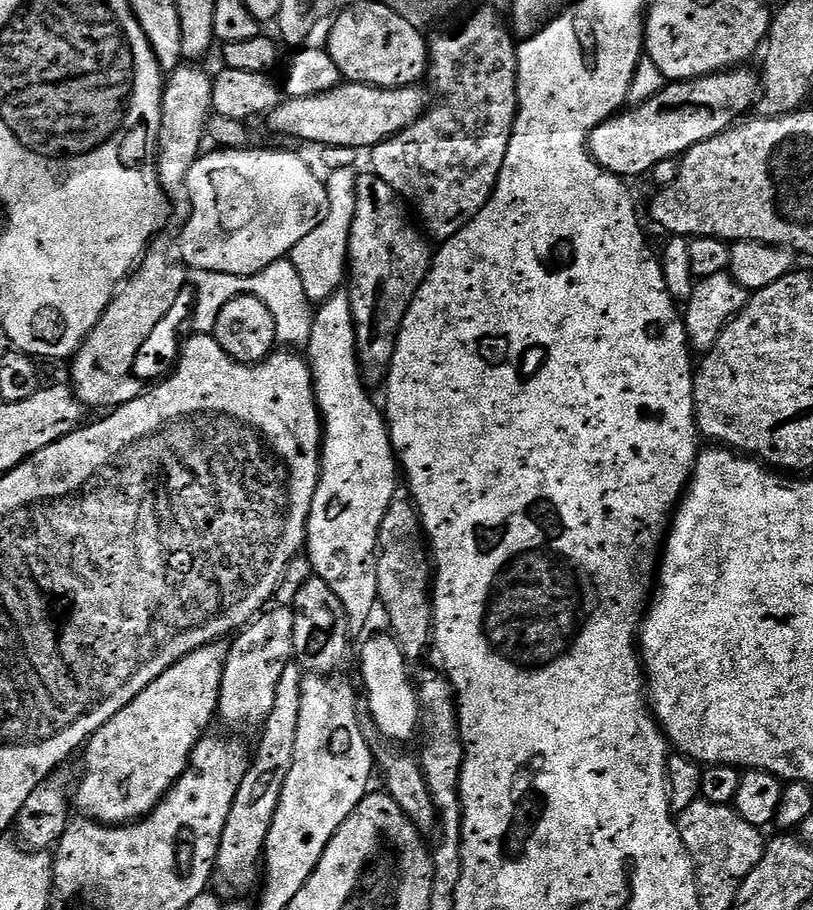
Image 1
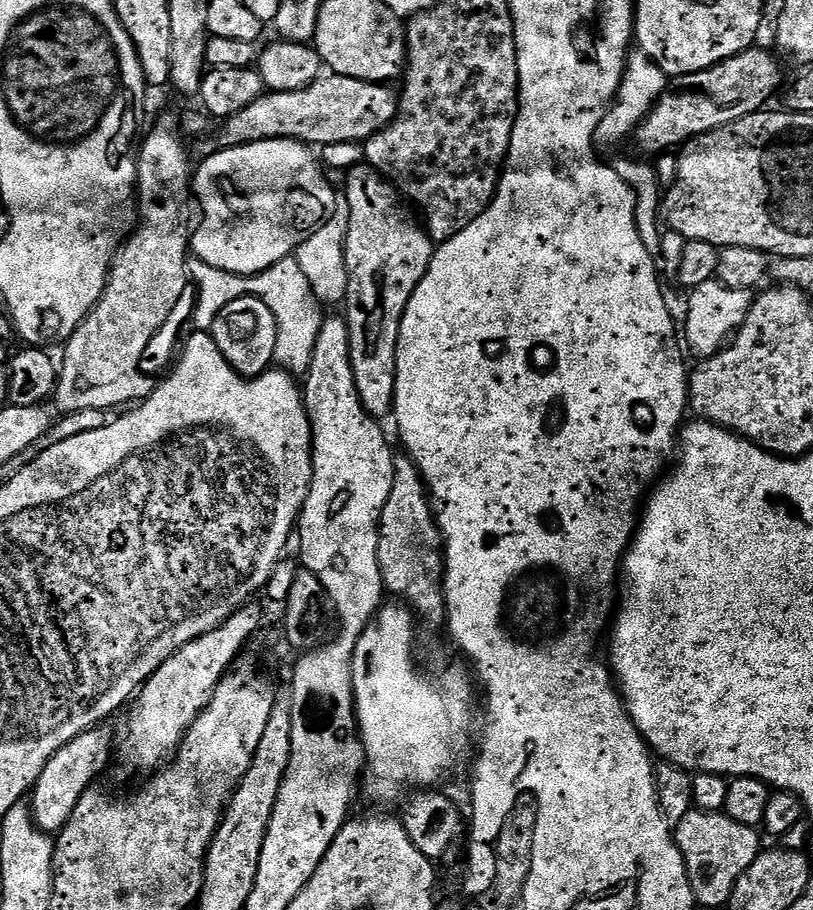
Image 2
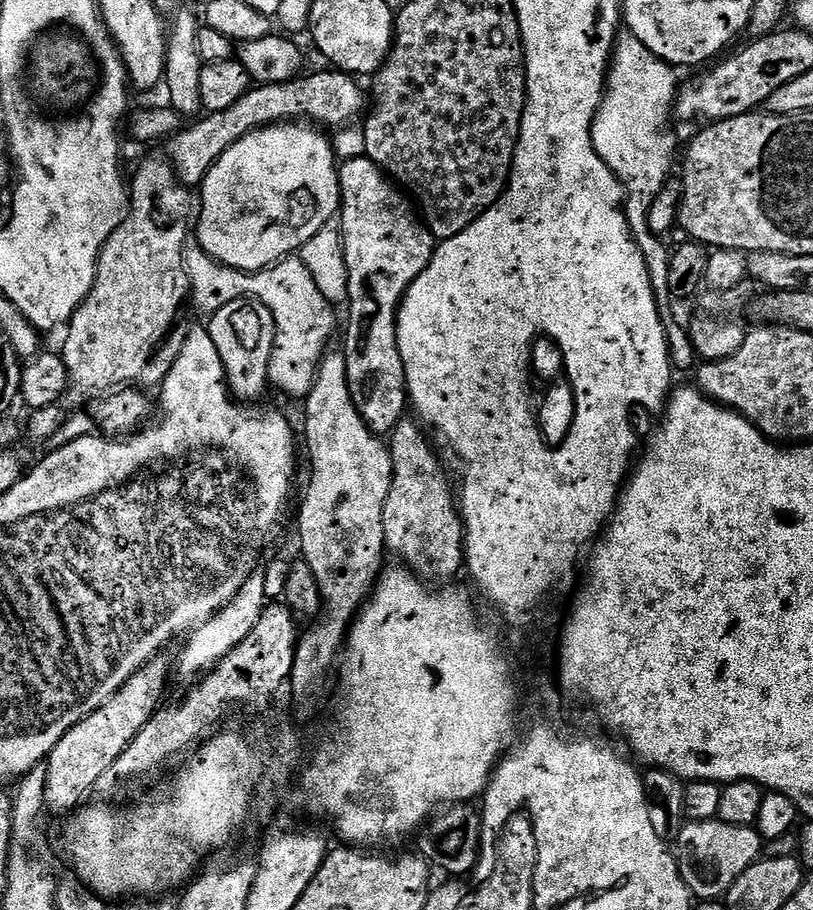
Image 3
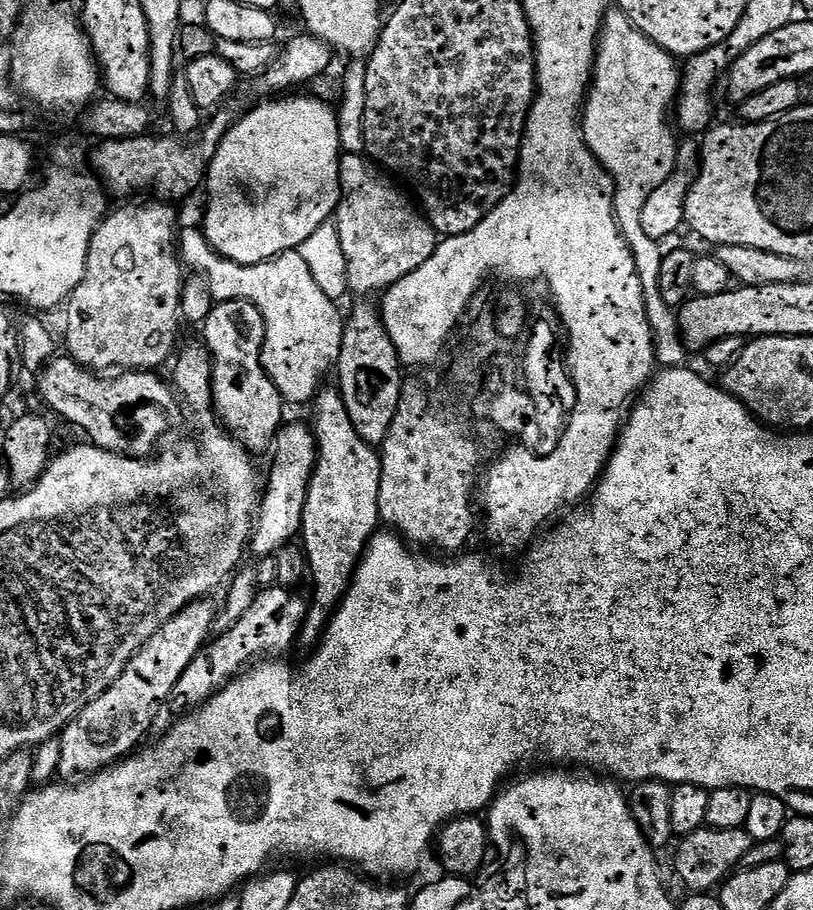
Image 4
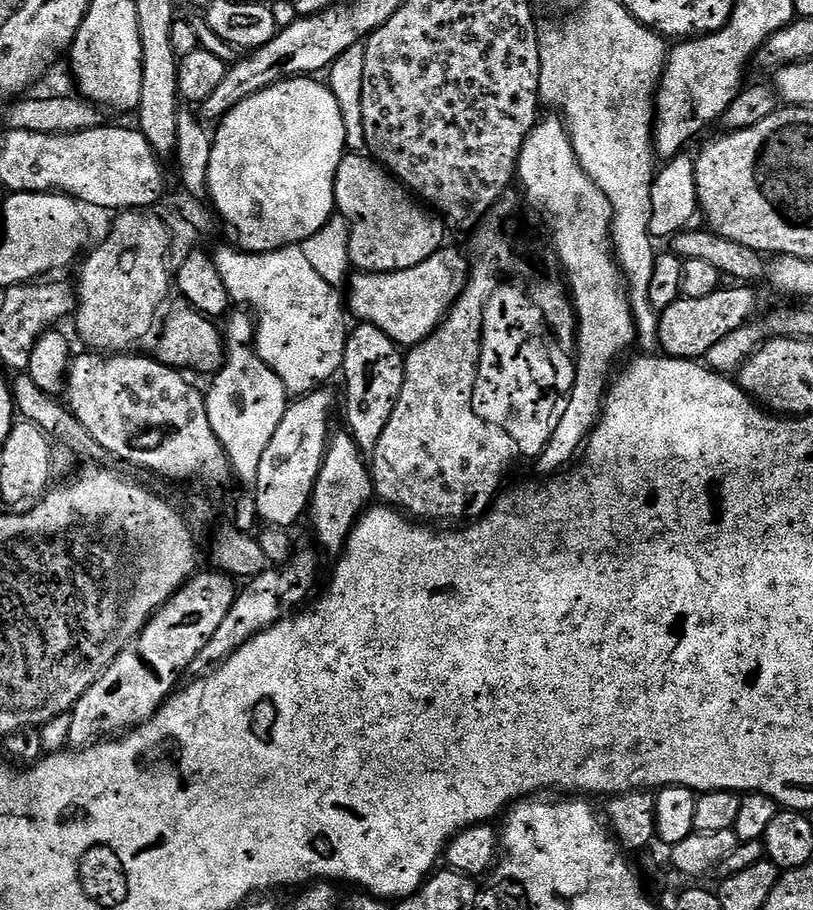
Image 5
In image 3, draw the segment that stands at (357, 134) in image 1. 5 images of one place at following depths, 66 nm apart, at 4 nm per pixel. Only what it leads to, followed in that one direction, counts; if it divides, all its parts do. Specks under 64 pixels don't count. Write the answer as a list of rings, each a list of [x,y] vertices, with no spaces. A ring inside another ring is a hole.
[[[327,71],[312,72],[309,76],[301,74],[295,80],[287,80],[281,84],[256,84],[249,87],[248,92],[242,94],[238,102],[234,102],[234,106],[226,106],[226,110],[201,115],[195,122],[181,128],[166,144],[168,145],[166,156],[172,169],[176,171],[177,178],[185,188],[199,189],[203,185],[206,174],[214,166],[214,162],[221,160],[224,152],[234,146],[234,142],[238,142],[244,135],[256,128],[267,128],[281,122],[303,120],[316,126],[323,126],[325,129],[332,128],[331,130],[351,125],[355,121],[352,119],[360,111],[361,113],[365,111],[365,89],[363,92],[356,85],[359,83],[347,72]]]

